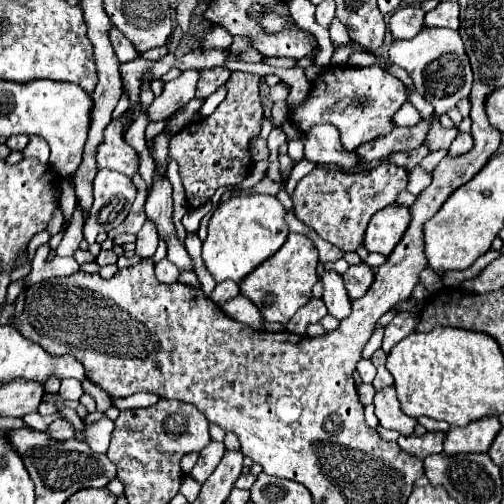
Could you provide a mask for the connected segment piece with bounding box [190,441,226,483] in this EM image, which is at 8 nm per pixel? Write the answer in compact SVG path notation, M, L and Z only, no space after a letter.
M212 441L208 447L204 447L204 451L200 453L200 459L198 463L194 465L194 469L190 471L190 475L198 481L198 483L204 483L212 471L216 469L216 463L220 463L220 459L224 457L224 443L216 443Z

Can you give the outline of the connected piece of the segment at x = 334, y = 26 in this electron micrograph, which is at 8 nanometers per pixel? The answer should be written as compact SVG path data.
M332 19L328 29L330 29L330 39L332 41L336 41L338 45L346 45L346 27L338 19Z

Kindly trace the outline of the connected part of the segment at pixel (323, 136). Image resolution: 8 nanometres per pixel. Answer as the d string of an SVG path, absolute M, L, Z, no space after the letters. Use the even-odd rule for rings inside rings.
M316 125L304 135L304 157L318 165L336 165L342 173L358 173L358 165L362 157L354 151L346 151L340 145L340 137L336 127L332 125Z

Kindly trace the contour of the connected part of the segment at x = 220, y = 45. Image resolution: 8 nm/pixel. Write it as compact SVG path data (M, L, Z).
M210 25L200 43L202 49L228 49L230 45L232 45L232 35L228 35L228 31L216 25Z

